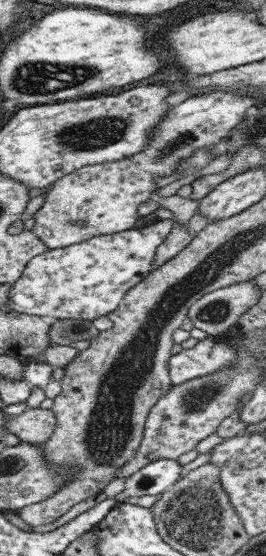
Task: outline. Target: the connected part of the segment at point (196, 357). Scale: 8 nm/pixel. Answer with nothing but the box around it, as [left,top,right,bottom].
[168,335,236,386]

